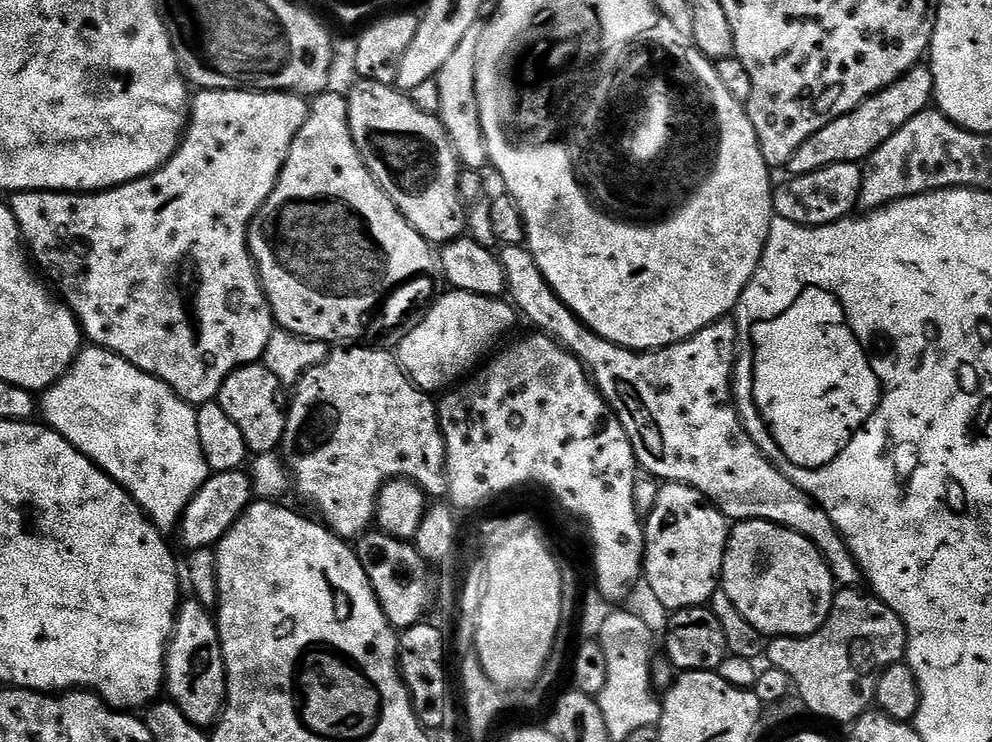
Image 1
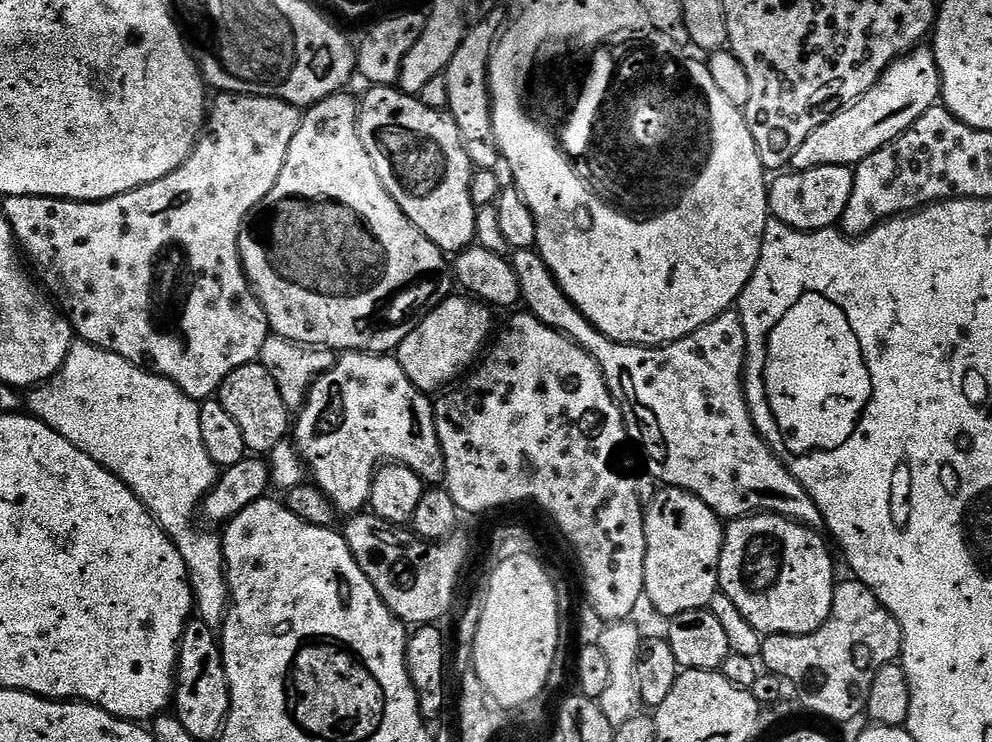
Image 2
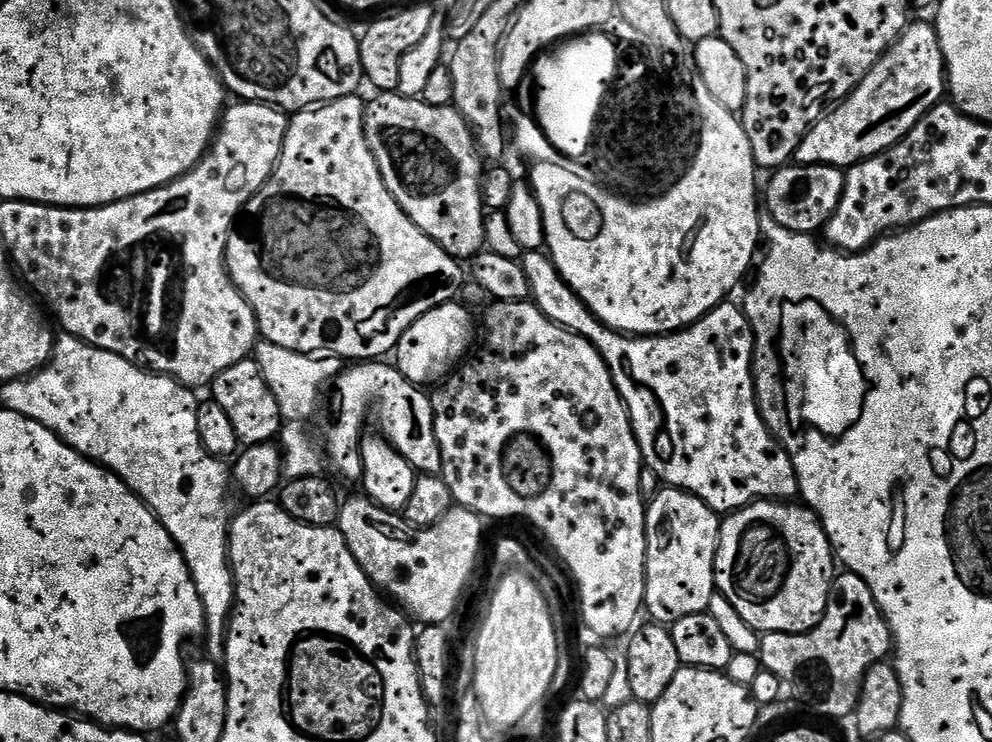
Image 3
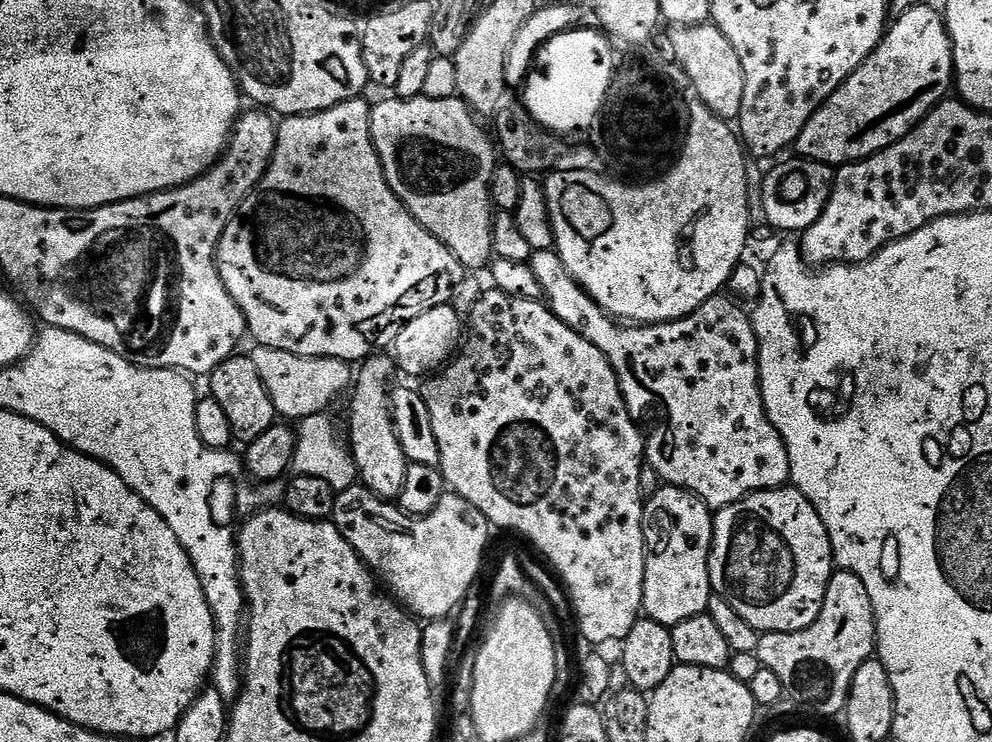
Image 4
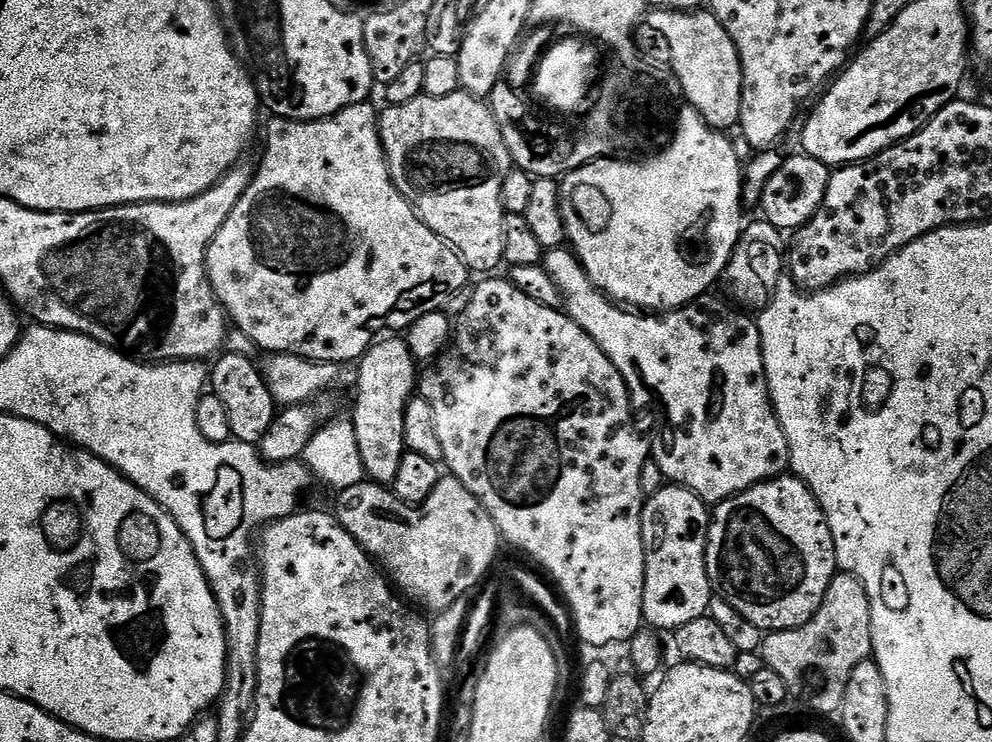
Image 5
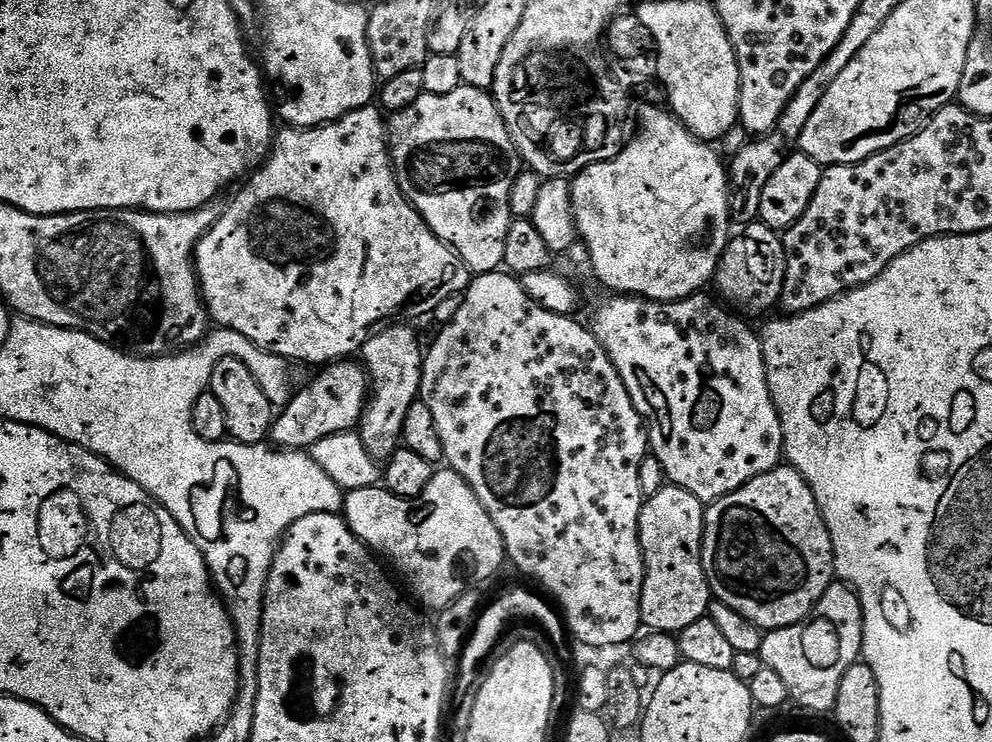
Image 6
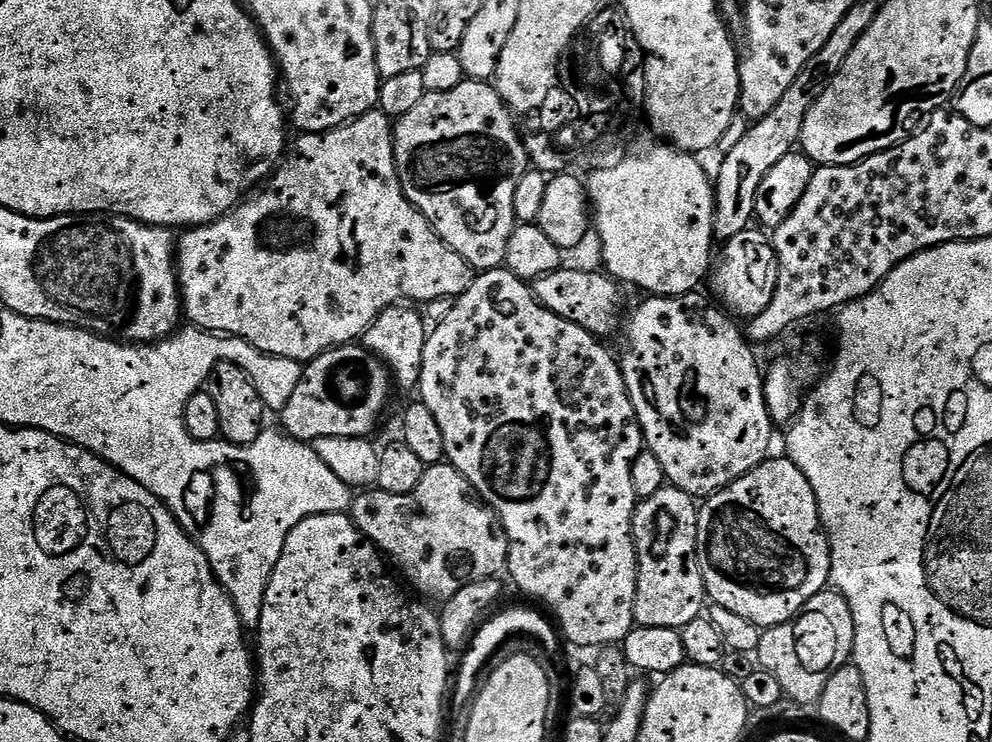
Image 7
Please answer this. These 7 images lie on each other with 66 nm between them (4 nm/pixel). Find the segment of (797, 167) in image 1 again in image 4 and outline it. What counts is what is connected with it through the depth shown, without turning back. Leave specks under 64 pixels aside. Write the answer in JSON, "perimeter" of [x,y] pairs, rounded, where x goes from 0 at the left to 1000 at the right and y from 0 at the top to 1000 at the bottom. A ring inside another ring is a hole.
{"perimeter":[[[932,3],[929,8],[925,8],[921,13],[913,13],[913,19],[902,23],[898,28],[897,36],[892,42],[891,50],[888,51],[886,62],[882,65],[873,78],[873,84],[869,84],[869,89],[865,89],[865,94],[861,94],[861,100],[857,100],[857,105],[853,105],[851,115],[837,131],[833,139],[825,147],[817,159],[817,164],[813,164],[813,170],[808,175],[808,181],[802,187],[800,195],[801,204],[809,214],[824,216],[830,221],[840,224],[850,224],[860,221],[863,216],[874,216],[876,210],[883,205],[888,205],[891,199],[895,199],[901,191],[905,191],[914,178],[918,178],[949,135],[953,133],[961,123],[962,119],[962,78],[960,77],[960,58],[958,57],[958,46],[956,36],[952,34],[952,23],[947,15],[944,16],[939,11],[939,4]]]}

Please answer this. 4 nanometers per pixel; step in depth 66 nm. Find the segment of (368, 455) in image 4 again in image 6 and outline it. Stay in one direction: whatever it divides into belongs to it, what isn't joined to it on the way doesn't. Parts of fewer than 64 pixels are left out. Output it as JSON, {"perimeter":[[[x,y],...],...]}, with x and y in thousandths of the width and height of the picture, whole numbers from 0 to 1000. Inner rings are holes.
{"perimeter":[[[399,435],[384,441],[365,470],[365,489],[373,508],[373,532],[361,581],[369,601],[369,612],[380,623],[391,621],[404,602],[409,558],[413,558],[413,547],[423,539],[425,520],[428,470],[425,464],[423,469],[423,453],[413,438]]]}

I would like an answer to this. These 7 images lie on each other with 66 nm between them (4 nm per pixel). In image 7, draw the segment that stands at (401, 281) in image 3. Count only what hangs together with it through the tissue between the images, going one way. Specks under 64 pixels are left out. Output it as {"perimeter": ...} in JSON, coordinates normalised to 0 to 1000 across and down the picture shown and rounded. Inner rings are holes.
{"perimeter":[[[376,148],[365,154],[359,162],[352,162],[344,173],[334,173],[332,178],[307,178],[299,185],[288,214],[270,239],[265,251],[259,252],[233,286],[229,286],[215,302],[186,311],[180,319],[177,364],[181,373],[183,420],[189,430],[190,426],[194,430],[191,433],[197,441],[205,442],[207,447],[241,453],[268,478],[309,488],[326,474],[333,473],[334,469],[362,460],[367,446],[377,434],[377,429],[385,423],[385,418],[398,415],[404,407],[418,407],[423,411],[431,410],[434,404],[448,404],[451,399],[459,402],[474,387],[478,376],[478,364],[470,353],[470,348],[466,348],[466,342],[450,332],[446,319],[435,309],[435,301],[411,271],[405,256],[399,228],[397,167],[390,154]]]}

